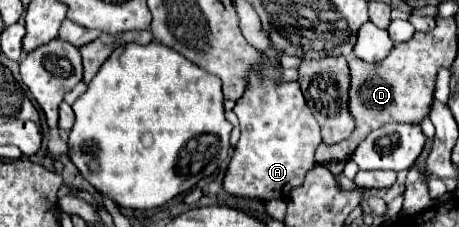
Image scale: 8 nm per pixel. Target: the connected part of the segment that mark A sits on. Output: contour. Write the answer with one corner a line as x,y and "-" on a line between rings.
275,48
275,52
279,66
261,52
263,58
249,68
245,94
233,108
241,122
241,138
223,178
223,190
229,196
249,202
269,202
273,198
287,200
289,192
299,188
307,172
315,166
315,150
321,144
319,124
311,114
299,84
283,80
283,50

